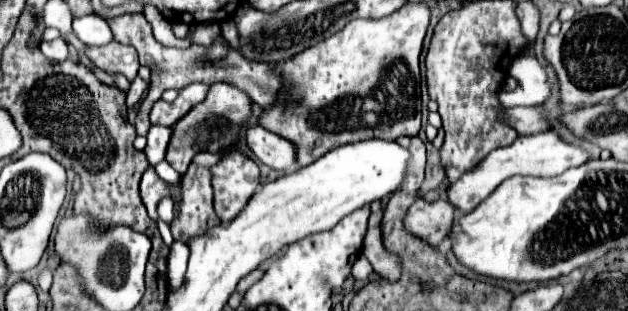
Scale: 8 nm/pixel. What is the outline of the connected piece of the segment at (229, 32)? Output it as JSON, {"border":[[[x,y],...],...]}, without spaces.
{"border":[[[229,20],[229,22],[223,22],[221,30],[223,30],[223,36],[225,36],[227,40],[229,40],[231,48],[235,48],[235,50],[237,50],[237,46],[239,46],[239,40],[237,40],[237,30],[235,30],[235,22],[233,22],[233,20]]]}

